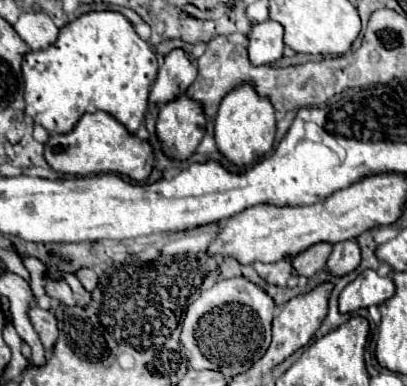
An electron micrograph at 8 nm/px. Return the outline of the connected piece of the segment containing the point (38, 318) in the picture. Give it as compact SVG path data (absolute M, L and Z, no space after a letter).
M35 302L29 307L27 313L32 325L40 331L38 335L42 339L42 345L46 347L46 355L50 355L52 345L58 337L58 326L55 317L50 314L49 310L39 308Z

